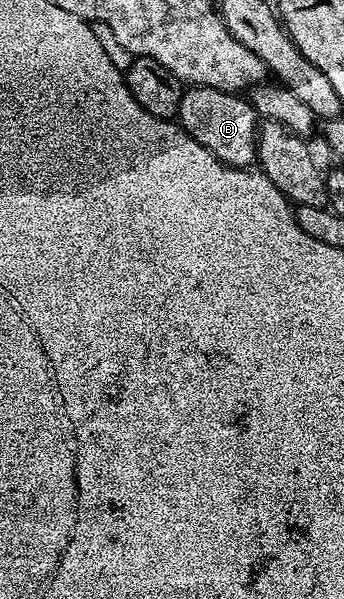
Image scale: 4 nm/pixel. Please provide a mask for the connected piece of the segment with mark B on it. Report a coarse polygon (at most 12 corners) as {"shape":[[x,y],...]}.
{"shape":[[187,86],[177,122],[228,167],[250,167],[260,116],[232,91]]}

